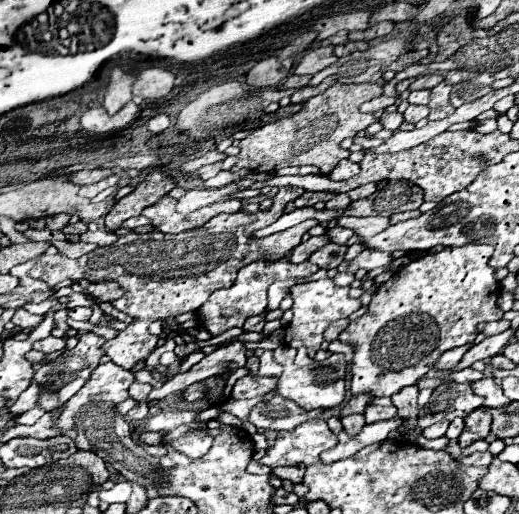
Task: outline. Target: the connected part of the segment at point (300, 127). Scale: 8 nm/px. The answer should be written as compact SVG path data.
M333 84L325 92L309 98L301 112L265 124L257 128L253 134L239 142L239 162L231 168L253 170L253 172L275 172L285 166L303 166L313 164L323 174L329 174L339 160L347 158L351 152L341 148L345 138L353 138L357 132L365 130L369 124L377 122L371 114L361 114L359 108L365 100L383 94L381 84Z

